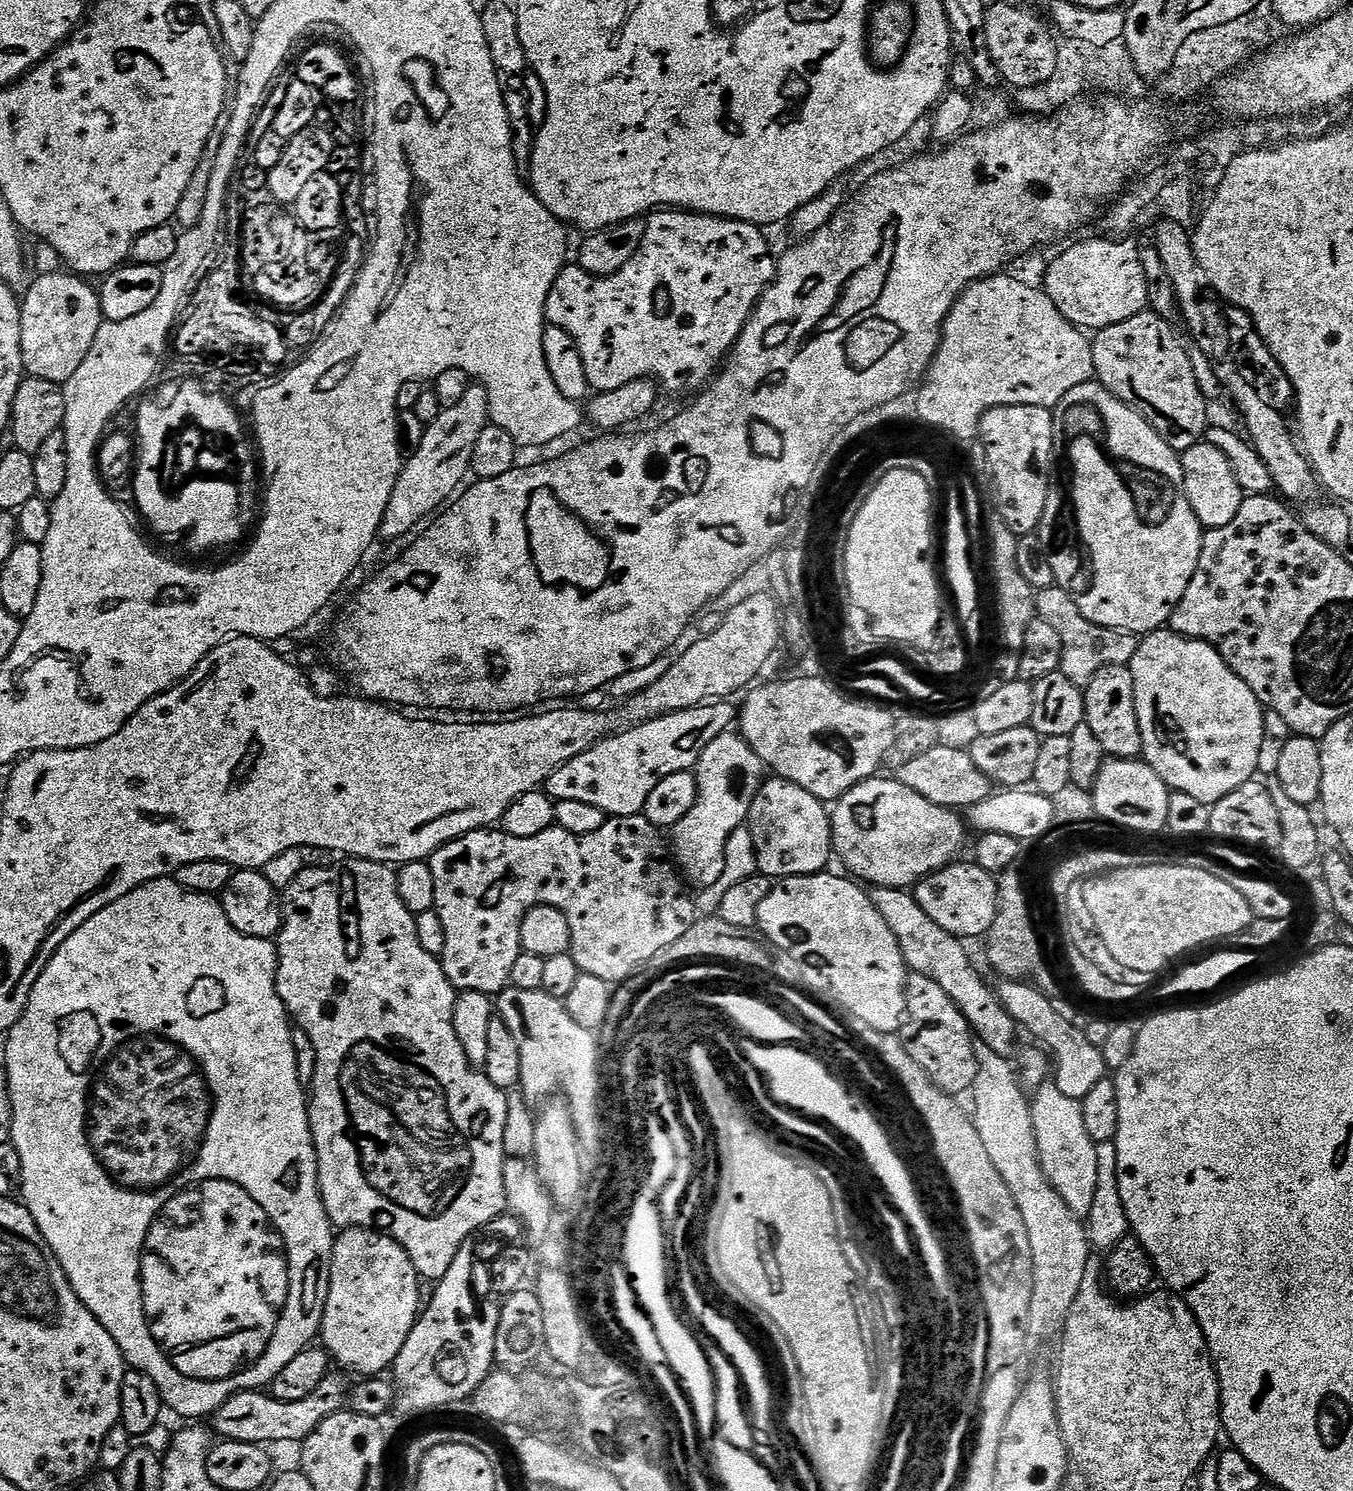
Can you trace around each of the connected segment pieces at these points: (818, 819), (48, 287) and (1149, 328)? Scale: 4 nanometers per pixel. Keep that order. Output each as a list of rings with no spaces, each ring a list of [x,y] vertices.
[[[768,778],[763,781],[750,806],[746,827],[754,838],[759,875],[816,876],[834,860],[832,817],[825,801],[814,798],[810,790],[802,790],[802,786],[789,780]]]
[[[57,270],[46,274],[45,276],[37,275],[36,281],[28,288],[28,293],[22,296],[20,306],[20,333],[22,334],[22,358],[24,359],[24,371],[28,376],[37,376],[46,382],[54,382],[58,385],[67,384],[70,378],[74,378],[74,370],[82,366],[82,361],[86,359],[86,354],[90,354],[90,346],[94,346],[94,338],[98,338],[98,330],[102,326],[102,317],[100,314],[100,298],[95,287],[91,288],[87,279],[81,278],[68,270]]]
[[[1145,310],[1091,337],[1095,379],[1123,404],[1140,412],[1177,454],[1201,443],[1210,427],[1208,404],[1194,364],[1169,321]]]

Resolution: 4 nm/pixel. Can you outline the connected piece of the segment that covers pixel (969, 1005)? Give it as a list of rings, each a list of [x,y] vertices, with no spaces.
[[[873,887],[870,895],[878,914],[886,918],[886,926],[890,926],[890,934],[894,934],[904,955],[904,963],[909,969],[938,982],[938,986],[942,986],[942,990],[946,990],[946,994],[954,998],[954,1006],[962,1010],[962,1014],[972,1025],[973,1033],[978,1039],[986,1042],[986,1046],[990,1046],[994,1054],[1011,1057],[1017,1051],[1016,1019],[1006,1011],[994,988],[980,977],[979,970],[972,965],[972,960],[964,949],[965,941],[959,936],[942,930],[938,922],[933,922],[930,914],[926,914],[926,910],[918,906],[915,895],[911,891],[902,888]]]

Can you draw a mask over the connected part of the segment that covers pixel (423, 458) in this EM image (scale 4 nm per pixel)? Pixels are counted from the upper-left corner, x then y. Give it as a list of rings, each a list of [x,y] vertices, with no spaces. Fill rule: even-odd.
[[[474,382],[470,390],[466,390],[466,398],[462,398],[462,402],[449,408],[441,408],[438,418],[434,418],[434,422],[426,425],[422,444],[414,455],[403,461],[398,478],[394,482],[394,494],[390,494],[390,502],[386,506],[386,514],[382,518],[380,527],[379,539],[381,541],[396,540],[399,536],[406,535],[423,516],[431,517],[461,491],[462,485],[470,476],[474,458],[474,442],[478,442],[478,434],[482,434],[482,430],[490,423],[489,410],[488,392],[483,384]]]

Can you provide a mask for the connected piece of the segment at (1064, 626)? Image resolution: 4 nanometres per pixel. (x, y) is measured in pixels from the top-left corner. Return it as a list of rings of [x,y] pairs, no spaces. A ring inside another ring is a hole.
[[[1047,588],[1036,594],[1036,614],[1039,619],[1050,622],[1050,627],[1058,633],[1062,642],[1062,662],[1060,672],[1082,689],[1088,687],[1090,678],[1106,666],[1131,665],[1138,650],[1140,640],[1131,632],[1121,632],[1118,628],[1103,628],[1090,622],[1078,610],[1074,598],[1061,588]]]

